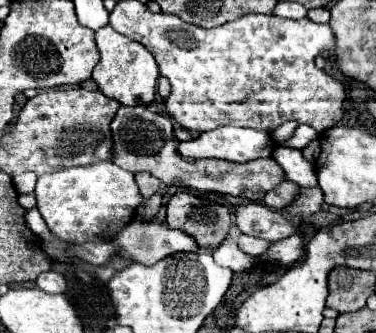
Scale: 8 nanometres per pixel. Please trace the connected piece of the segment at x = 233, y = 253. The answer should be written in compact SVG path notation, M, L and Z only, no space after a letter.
M231 225L225 241L213 249L213 259L215 263L223 265L223 267L231 267L231 269L243 269L249 267L251 263L255 263L255 257L245 255L239 247L237 247L237 239L241 237L241 231L237 225Z

